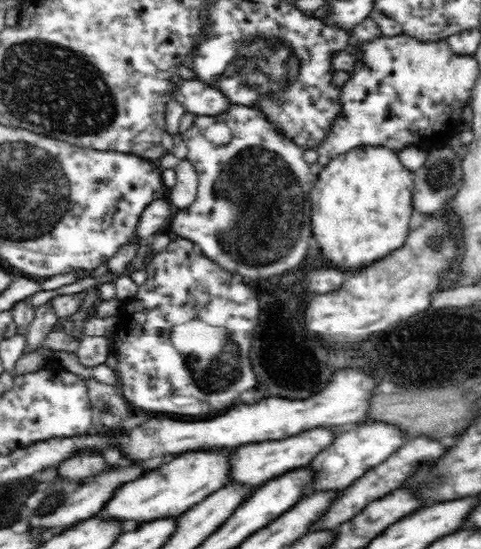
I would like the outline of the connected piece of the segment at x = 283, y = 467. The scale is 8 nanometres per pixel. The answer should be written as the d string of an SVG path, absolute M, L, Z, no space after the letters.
M327 427L311 428L282 440L253 442L236 448L230 456L230 483L260 487L281 474L307 467L310 462L334 442L338 433Z

